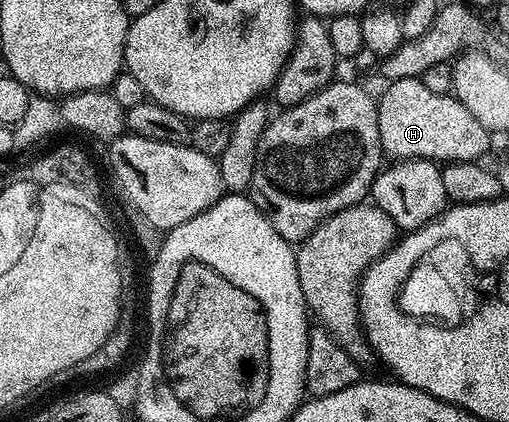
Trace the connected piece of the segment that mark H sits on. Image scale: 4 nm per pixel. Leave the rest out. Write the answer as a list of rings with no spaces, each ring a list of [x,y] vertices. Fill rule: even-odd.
[[[397,79],[386,84],[387,88],[383,91],[383,96],[378,96],[377,102],[379,105],[379,128],[381,129],[381,145],[383,146],[384,156],[390,157],[395,161],[404,159],[430,159],[440,165],[448,163],[473,163],[482,160],[483,154],[491,147],[492,132],[485,129],[485,125],[481,125],[481,121],[477,121],[477,117],[473,117],[473,113],[469,113],[469,109],[465,109],[465,105],[461,105],[461,101],[456,99],[454,94],[442,95],[441,93],[433,93],[427,89],[421,79]]]

